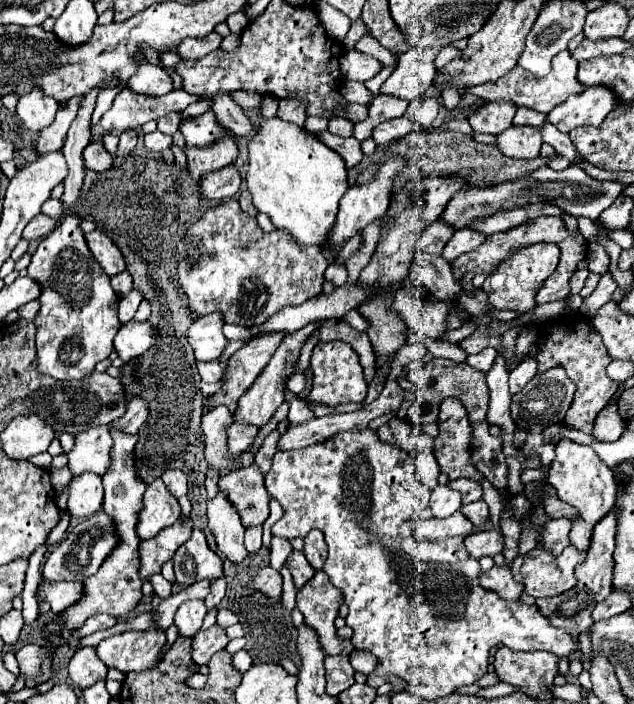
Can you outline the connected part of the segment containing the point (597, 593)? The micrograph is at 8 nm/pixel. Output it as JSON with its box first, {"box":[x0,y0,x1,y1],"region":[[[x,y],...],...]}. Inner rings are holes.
{"box":[536,506,618,638],"region":[[[614,506],[602,520],[596,522],[594,526],[594,534],[592,534],[592,546],[586,554],[586,560],[576,568],[576,578],[578,584],[556,596],[556,598],[540,598],[536,600],[536,606],[540,608],[540,612],[550,620],[552,626],[556,628],[564,628],[570,630],[570,634],[574,634],[574,638],[580,638],[580,632],[592,626],[592,616],[590,612],[594,610],[594,606],[598,602],[602,602],[604,598],[608,598],[608,594],[612,594],[612,578],[614,578],[614,560],[612,560],[612,552],[616,546],[616,526],[618,526],[618,506]]]}

